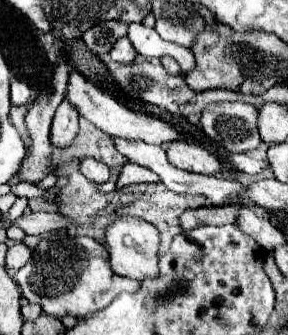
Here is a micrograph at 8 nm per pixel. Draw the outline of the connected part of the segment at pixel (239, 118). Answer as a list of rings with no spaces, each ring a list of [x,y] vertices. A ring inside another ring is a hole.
[[[214,103],[202,111],[204,133],[230,153],[246,153],[262,145],[258,109],[250,103]]]

